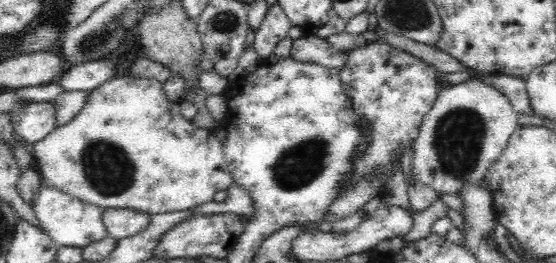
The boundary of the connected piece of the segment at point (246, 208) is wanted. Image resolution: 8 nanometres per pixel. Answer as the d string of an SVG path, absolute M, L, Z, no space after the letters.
M233 182L226 191L226 200L221 203L210 201L209 203L196 205L196 207L188 210L192 212L192 215L196 216L234 214L246 218L247 221L252 221L254 219L255 205L248 191L244 190L242 186L238 186L236 182Z

